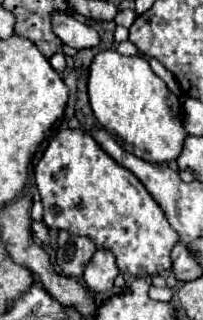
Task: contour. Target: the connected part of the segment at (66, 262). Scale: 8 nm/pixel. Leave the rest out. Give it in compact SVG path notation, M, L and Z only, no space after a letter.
M67 230L59 232L59 244L57 244L57 266L63 276L83 276L83 270L91 256L95 254L95 246L91 238L81 238L75 234L69 234Z

